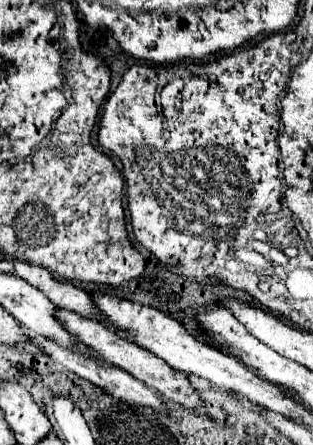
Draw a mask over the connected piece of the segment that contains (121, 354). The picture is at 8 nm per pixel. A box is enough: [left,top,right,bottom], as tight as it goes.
[56,309,204,409]

